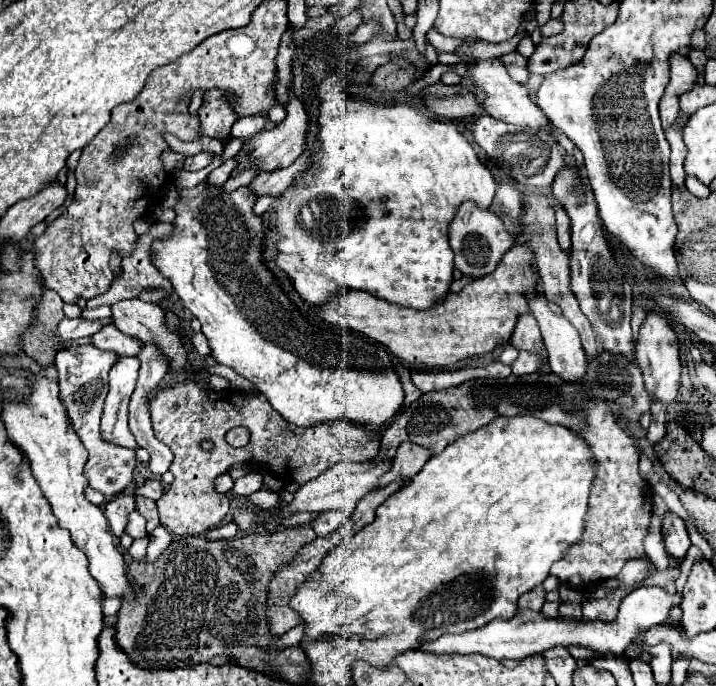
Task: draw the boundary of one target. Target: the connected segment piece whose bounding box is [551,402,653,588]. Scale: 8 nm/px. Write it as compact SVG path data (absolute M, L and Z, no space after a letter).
M591 402L585 404L581 408L581 412L587 416L587 430L577 430L589 444L591 452L595 454L597 460L597 478L589 496L589 512L585 516L585 532L581 542L573 544L571 548L567 548L567 552L563 554L563 560L559 560L553 568L551 574L559 580L565 582L573 588L583 588L587 584L593 584L595 580L607 580L607 578L617 578L619 572L623 570L627 560L641 560L645 558L645 548L643 548L643 540L649 534L651 528L651 504L653 504L653 492L651 486L641 478L637 464L639 464L639 450L633 446L631 436L627 430L623 430L621 426L617 426L613 412L609 410L609 404L601 404L601 402Z

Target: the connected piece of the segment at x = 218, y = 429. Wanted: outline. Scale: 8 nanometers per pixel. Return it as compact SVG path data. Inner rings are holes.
M185 380L157 394L149 402L149 408L157 440L167 444L175 454L171 462L175 480L157 500L159 518L165 528L179 536L203 534L223 520L230 509L230 502L226 495L215 490L215 478L237 462L255 462L281 478L305 484L337 462L365 462L379 454L379 434L367 432L347 420L317 424L315 428L295 428L293 424L287 424L271 404L267 404L263 394L245 396L235 390L205 392L199 390L193 380ZM237 426L247 428L251 434L249 444L243 448L233 448L225 440L225 434ZM201 440L211 440L213 448L209 452L203 450Z

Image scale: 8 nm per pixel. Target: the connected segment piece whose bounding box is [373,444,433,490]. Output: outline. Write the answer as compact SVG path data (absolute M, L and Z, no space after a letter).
M401 444L393 456L393 466L391 472L383 474L383 480L379 480L379 484L373 490L385 488L387 484L391 484L397 476L415 476L423 464L433 456L431 448L423 448L421 444Z

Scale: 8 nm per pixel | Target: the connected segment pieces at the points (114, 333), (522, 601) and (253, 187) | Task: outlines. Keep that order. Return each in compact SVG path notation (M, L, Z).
M105 324L99 332L95 332L95 336L91 336L91 344L101 350L119 352L123 356L137 356L137 352L141 350L139 340L119 332L113 324Z
M539 586L519 598L519 612L525 612L525 610L539 612L543 604L545 604L545 592L543 592L543 586Z
M305 152L305 154L301 154L301 156L299 156L291 166L287 166L287 168L281 168L281 170L275 170L275 172L259 172L247 188L249 188L249 192L251 192L255 198L261 198L261 196L277 198L279 194L285 192L287 186L291 186L295 174L301 172L301 170L305 170L309 164L311 164L309 152Z

